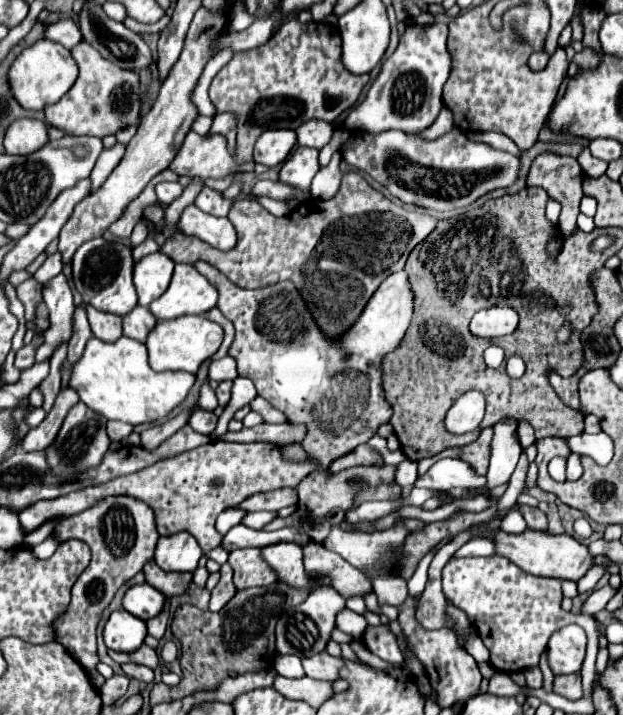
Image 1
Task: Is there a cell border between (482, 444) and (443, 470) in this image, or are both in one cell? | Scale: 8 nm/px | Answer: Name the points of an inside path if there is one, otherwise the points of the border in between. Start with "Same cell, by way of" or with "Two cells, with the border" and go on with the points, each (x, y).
Two cells, with the border (419, 475), (423, 475), (435, 462), (446, 457), (460, 458), (465, 462), (470, 462), (471, 466), (474, 466), (479, 474), (485, 475)

